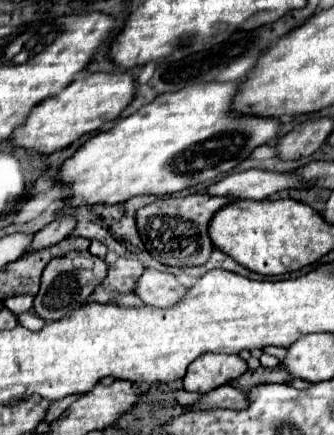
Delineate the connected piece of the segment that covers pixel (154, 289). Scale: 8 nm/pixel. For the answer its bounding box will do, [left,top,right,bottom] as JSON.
[136,270,188,308]

